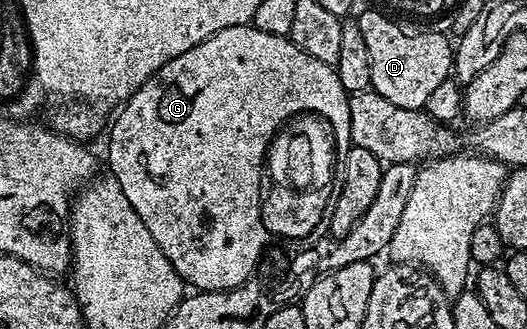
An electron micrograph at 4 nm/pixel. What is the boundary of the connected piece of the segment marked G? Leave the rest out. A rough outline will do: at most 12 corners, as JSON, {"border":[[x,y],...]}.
{"border":[[247,24],[119,109],[110,168],[198,292],[258,269],[274,126],[335,67]]}

